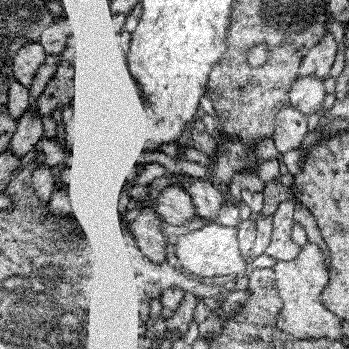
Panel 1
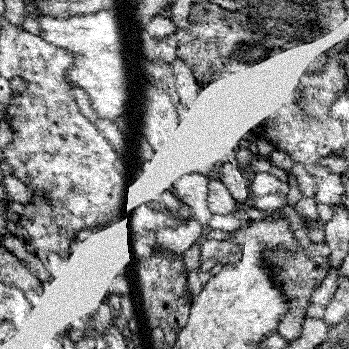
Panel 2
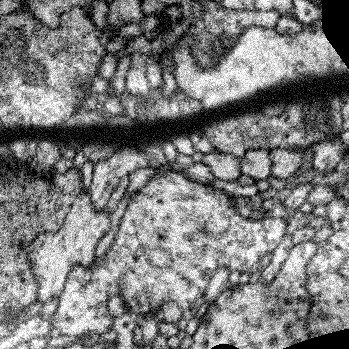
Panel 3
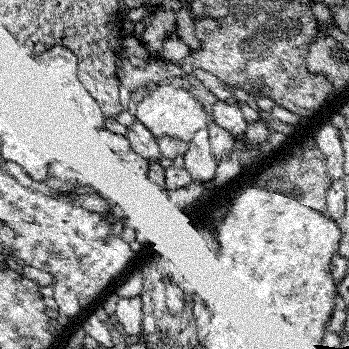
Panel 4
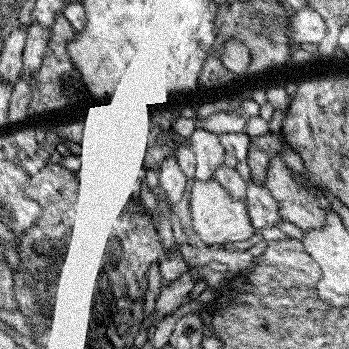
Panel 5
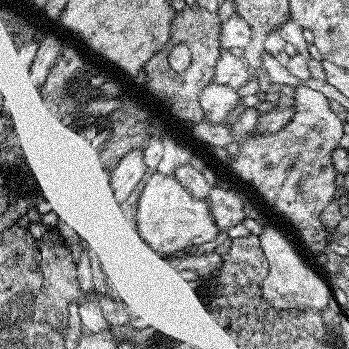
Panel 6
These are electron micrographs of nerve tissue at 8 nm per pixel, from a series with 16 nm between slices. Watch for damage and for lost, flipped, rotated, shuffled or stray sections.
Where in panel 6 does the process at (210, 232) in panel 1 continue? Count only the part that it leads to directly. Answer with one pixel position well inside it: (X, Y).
(176, 223)

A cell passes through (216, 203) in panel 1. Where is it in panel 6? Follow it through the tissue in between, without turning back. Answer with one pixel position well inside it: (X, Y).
(154, 152)

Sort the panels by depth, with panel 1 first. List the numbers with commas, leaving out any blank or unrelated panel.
1, 2, 3, 4, 5, 6

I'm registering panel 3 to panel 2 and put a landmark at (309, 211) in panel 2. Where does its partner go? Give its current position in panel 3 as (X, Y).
(153, 23)

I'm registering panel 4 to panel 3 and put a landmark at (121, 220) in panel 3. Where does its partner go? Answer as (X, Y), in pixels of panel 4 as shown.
(39, 194)

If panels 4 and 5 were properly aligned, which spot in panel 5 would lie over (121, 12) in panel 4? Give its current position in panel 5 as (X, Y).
(209, 310)

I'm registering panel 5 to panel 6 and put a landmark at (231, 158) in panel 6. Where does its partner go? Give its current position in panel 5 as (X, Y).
(289, 100)

